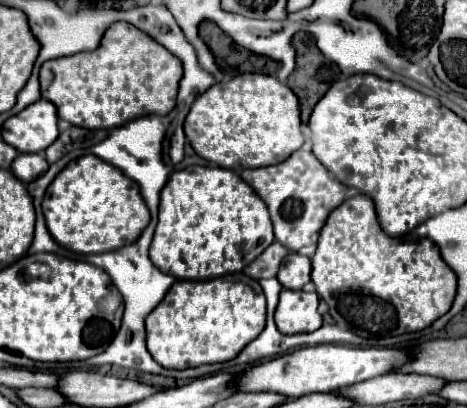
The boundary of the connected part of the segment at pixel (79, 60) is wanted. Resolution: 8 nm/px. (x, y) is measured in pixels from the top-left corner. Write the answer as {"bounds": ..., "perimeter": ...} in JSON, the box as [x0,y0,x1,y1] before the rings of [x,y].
{"bounds":[39,22,183,130],"perimeter":[[[115,22],[105,30],[97,50],[79,52],[73,56],[45,62],[41,66],[39,82],[41,82],[41,96],[55,104],[57,116],[61,120],[67,120],[69,124],[81,128],[99,130],[99,128],[117,128],[129,120],[147,114],[159,114],[159,116],[169,114],[175,108],[177,86],[181,76],[183,76],[183,66],[169,50],[165,50],[161,44],[157,44],[153,38],[149,38],[135,26],[127,22]]]}

